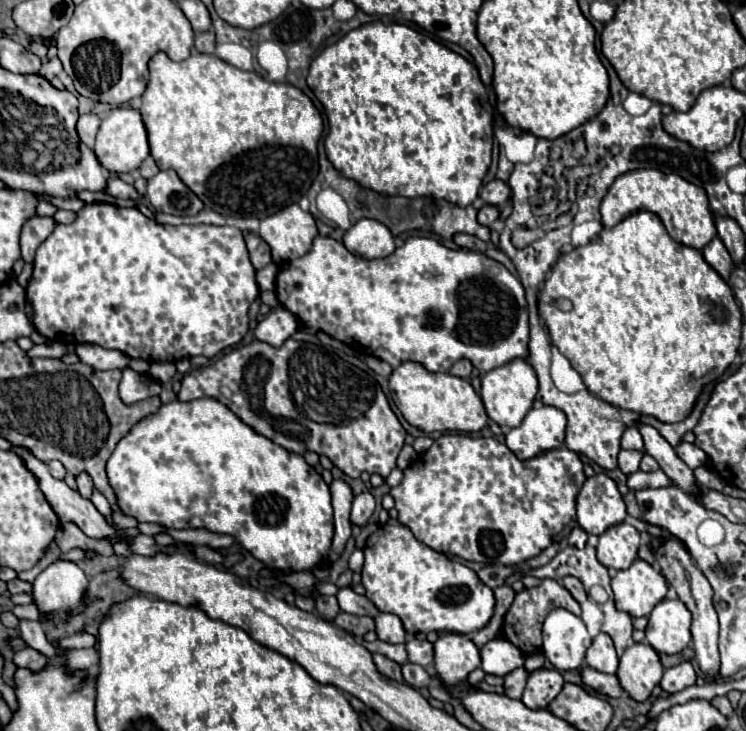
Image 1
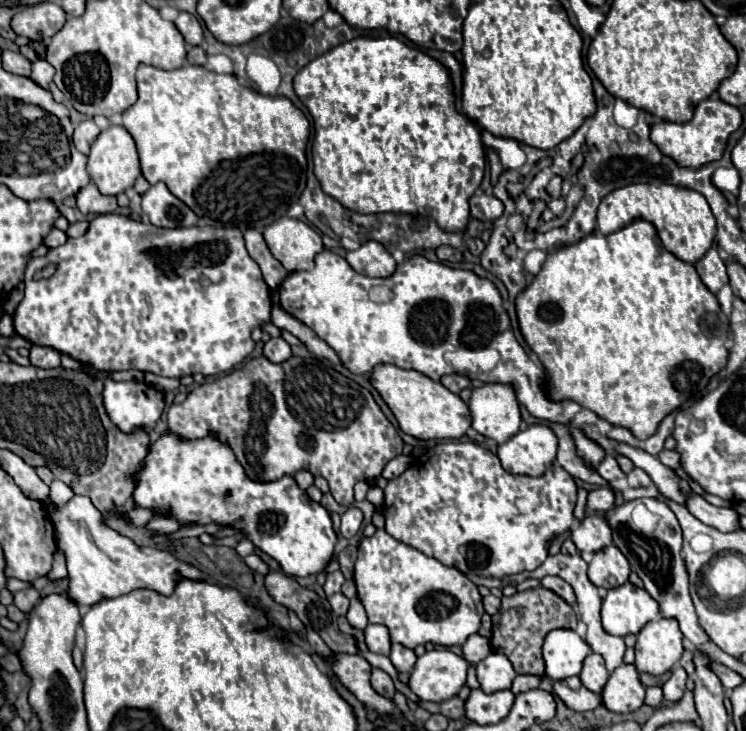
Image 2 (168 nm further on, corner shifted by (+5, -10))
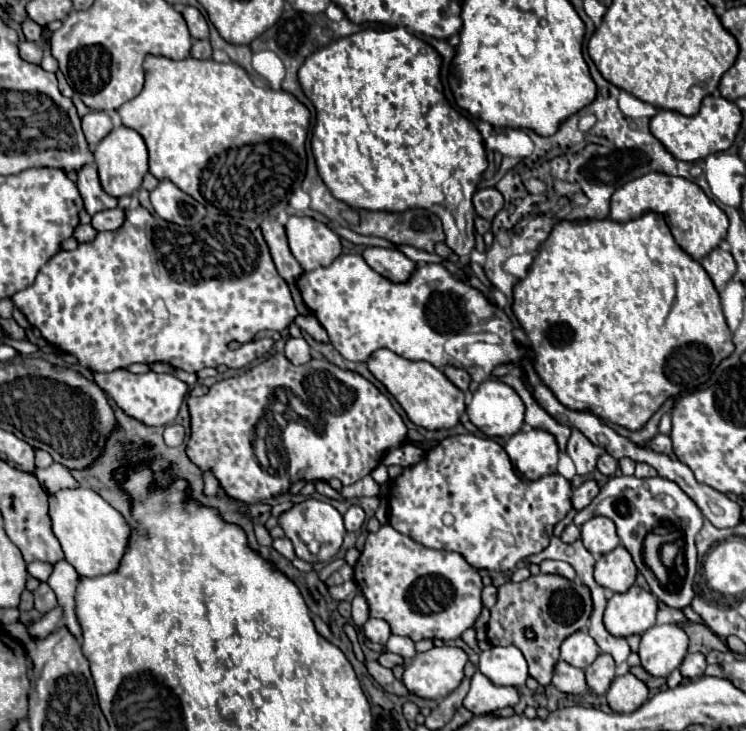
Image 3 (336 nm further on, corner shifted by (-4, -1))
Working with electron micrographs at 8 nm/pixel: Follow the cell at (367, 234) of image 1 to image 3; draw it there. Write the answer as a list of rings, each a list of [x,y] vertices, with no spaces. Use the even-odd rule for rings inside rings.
[[[367,247],[363,251],[363,259],[367,261],[367,265],[371,269],[375,269],[377,273],[381,273],[383,277],[387,277],[395,283],[407,281],[409,275],[413,273],[413,269],[415,269],[415,263],[397,249]]]

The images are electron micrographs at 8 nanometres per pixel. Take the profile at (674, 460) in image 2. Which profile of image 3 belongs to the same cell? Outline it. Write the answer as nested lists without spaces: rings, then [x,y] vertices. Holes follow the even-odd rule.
[[[657,435],[651,443],[649,443],[649,447],[653,449],[653,451],[659,451],[659,453],[665,453],[665,455],[671,455],[673,453],[673,443],[671,443],[671,437],[667,437],[667,435]]]

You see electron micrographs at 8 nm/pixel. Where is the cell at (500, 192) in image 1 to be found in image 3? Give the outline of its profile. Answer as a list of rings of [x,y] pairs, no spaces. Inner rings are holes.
[[[479,189],[473,195],[473,207],[477,215],[491,221],[503,209],[503,195],[497,189]]]

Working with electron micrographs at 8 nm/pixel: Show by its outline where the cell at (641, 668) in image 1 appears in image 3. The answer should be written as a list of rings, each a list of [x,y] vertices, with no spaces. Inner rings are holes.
[[[625,673],[613,679],[609,691],[607,691],[607,701],[609,707],[617,713],[631,713],[637,707],[641,707],[649,697],[647,685],[637,679],[633,673]]]

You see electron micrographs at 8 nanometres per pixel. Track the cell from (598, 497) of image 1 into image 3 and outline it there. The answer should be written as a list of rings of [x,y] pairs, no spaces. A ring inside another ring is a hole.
[[[597,515],[581,527],[581,541],[593,555],[603,555],[619,545],[619,535],[611,519]]]

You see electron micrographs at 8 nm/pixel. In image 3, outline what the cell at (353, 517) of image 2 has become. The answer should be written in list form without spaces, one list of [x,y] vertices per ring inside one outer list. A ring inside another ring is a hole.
[[[351,505],[347,509],[347,513],[343,515],[343,519],[345,519],[345,529],[347,531],[357,531],[365,523],[365,511],[359,505]]]

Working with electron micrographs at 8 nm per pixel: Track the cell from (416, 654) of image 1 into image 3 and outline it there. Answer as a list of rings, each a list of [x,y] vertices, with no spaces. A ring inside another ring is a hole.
[[[391,635],[385,647],[387,647],[387,651],[397,653],[397,655],[401,655],[401,657],[407,659],[407,661],[413,659],[413,657],[417,655],[417,651],[415,651],[415,643],[413,643],[411,639],[407,639],[407,637],[401,637],[401,635]]]

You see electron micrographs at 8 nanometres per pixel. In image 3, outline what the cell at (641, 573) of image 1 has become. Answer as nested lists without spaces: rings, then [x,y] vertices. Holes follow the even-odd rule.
[[[639,585],[629,587],[625,593],[615,593],[605,607],[603,623],[609,633],[617,637],[629,637],[643,633],[655,625],[659,601]]]

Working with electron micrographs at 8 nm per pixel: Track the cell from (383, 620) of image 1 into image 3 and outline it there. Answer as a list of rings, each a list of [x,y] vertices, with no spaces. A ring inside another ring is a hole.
[[[369,619],[365,625],[365,635],[373,641],[373,643],[381,643],[385,645],[387,639],[391,637],[391,629],[389,629],[389,623],[383,621],[383,619]]]

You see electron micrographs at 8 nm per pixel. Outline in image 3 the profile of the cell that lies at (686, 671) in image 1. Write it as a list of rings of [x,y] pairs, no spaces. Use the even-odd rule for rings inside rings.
[[[689,653],[683,659],[679,671],[681,671],[683,679],[697,679],[697,677],[703,675],[705,667],[707,667],[707,663],[705,663],[705,657],[701,653]]]

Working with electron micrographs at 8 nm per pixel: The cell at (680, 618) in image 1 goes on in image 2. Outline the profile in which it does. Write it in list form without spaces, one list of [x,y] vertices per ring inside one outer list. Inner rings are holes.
[[[658,618],[648,622],[640,634],[638,642],[634,646],[636,650],[636,668],[638,672],[648,672],[654,676],[660,676],[668,672],[682,656],[682,632],[678,628],[676,620]]]

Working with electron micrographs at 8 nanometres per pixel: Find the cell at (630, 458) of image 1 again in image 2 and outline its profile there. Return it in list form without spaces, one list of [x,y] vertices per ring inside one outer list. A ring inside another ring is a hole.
[[[606,456],[600,466],[598,466],[598,474],[606,480],[606,482],[612,482],[612,480],[618,480],[618,478],[624,478],[618,462],[614,456]]]

